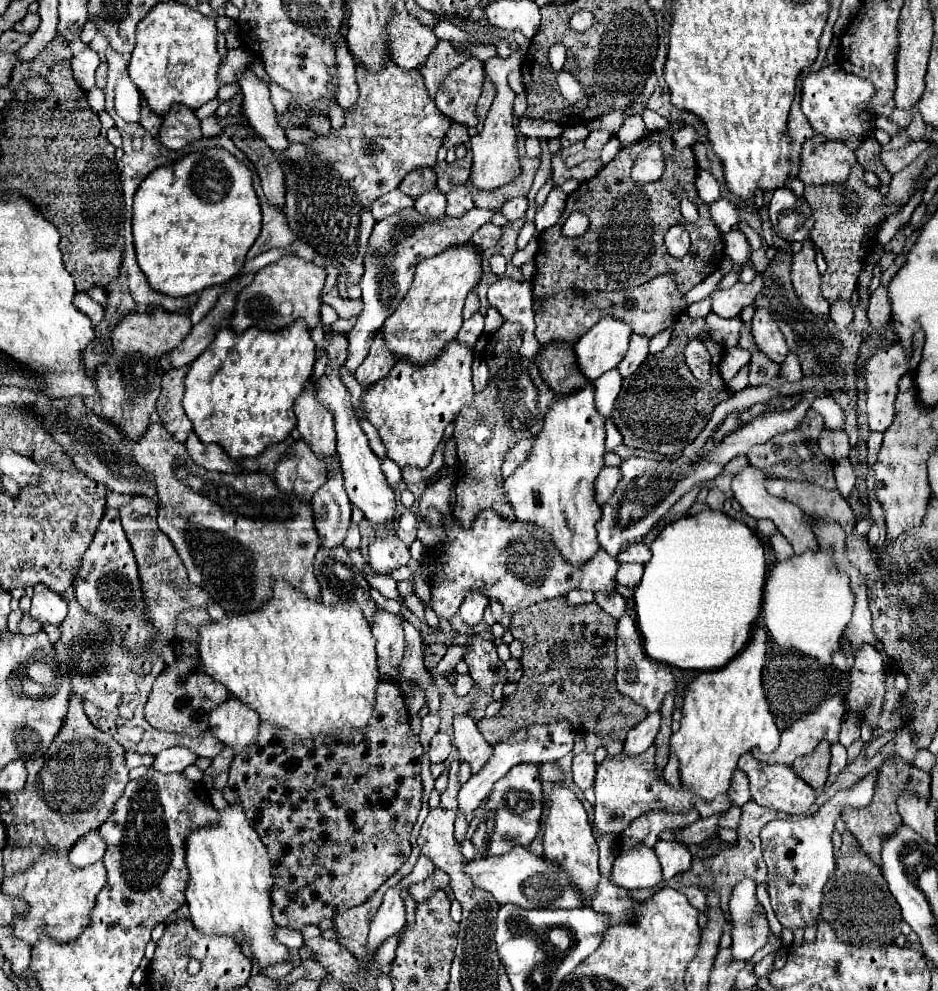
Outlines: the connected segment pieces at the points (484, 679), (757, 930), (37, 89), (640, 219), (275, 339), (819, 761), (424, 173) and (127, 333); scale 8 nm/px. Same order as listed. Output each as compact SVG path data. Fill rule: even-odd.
M471 634L471 642L465 644L465 662L479 690L489 690L497 682L507 680L507 670L497 656L495 644L483 640L479 634Z
M743 878L731 894L729 900L729 914L731 914L731 936L733 936L733 960L735 962L749 962L757 950L761 950L769 936L769 920L765 908L755 896L755 882L753 878Z
M27 78L23 84L25 84L25 90L27 90L33 98L45 98L45 96L51 94L49 84L47 84L43 78Z
M681 120L671 122L671 128L657 132L657 140L663 148L667 160L665 172L659 180L651 184L639 184L631 178L631 166L635 156L653 141L653 134L645 139L623 146L617 156L605 164L597 176L587 182L581 182L575 192L569 194L565 210L555 226L539 234L539 252L535 256L535 276L533 276L533 298L551 296L567 288L579 288L585 292L591 290L623 290L635 288L649 282L655 276L669 274L675 278L675 286L681 294L687 294L693 286L711 276L723 256L725 244L719 228L715 226L709 206L697 198L695 178L697 178L697 160L691 148L673 150L671 136L675 130L685 126ZM675 190L685 190L687 198L699 204L697 224L687 224L679 212L679 198ZM571 212L583 212L589 218L589 228L579 238L565 238L561 226ZM673 224L683 224L691 237L690 250L683 258L673 258L665 248L665 232Z
M297 318L293 324L289 324L285 330L277 330L277 332L267 332L267 330L259 330L259 328L249 328L245 330L243 334L237 334L233 332L231 328L225 328L225 330L219 330L215 340L209 344L209 348L189 366L189 372L185 376L185 396L183 396L183 410L187 414L187 418L193 422L193 430L195 434L199 436L201 442L215 442L219 444L231 458L245 458L245 456L257 456L261 454L269 444L277 444L281 440L285 440L289 436L289 432L293 430L295 426L295 412L293 412L293 402L295 398L299 396L299 392L303 390L303 384L309 380L311 372L313 372L313 364L315 364L315 342L311 340L311 332L309 328L305 326L305 320L303 318Z
M821 742L817 744L817 748L807 754L807 756L801 756L801 758L795 758L793 762L793 772L803 780L807 782L815 792L819 792L825 782L827 782L827 766L829 766L829 760L831 760L831 754L829 754L829 742Z
M417 168L417 170L411 170L403 182L399 184L399 190L409 194L411 198L417 198L419 194L425 192L425 188L433 188L435 186L435 172L431 168Z
M153 308L147 312L129 312L125 314L117 326L111 332L111 356L105 364L97 366L97 378L95 378L95 388L97 388L97 398L87 398L85 404L101 418L107 418L111 422L115 422L125 434L129 436L139 436L145 432L147 424L151 422L151 414L155 410L155 402L157 396L161 392L159 384L163 378L163 368L159 366L159 358L165 352L171 352L175 346L179 346L183 342L183 338L189 334L191 330L191 320L187 314L179 314L179 312L167 312L163 308Z

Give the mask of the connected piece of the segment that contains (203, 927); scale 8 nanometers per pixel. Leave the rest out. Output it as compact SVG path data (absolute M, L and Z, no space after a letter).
M229 804L225 810L219 810L217 824L191 832L185 852L189 870L185 898L195 928L205 934L229 934L239 942L247 938L259 968L283 962L287 958L287 948L271 936L275 922L269 910L269 892L273 886L269 854L259 840L259 834L249 826L241 806Z

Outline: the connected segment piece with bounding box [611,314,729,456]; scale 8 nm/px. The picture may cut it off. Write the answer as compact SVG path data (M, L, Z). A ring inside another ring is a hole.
M681 314L677 318L671 342L665 350L651 354L629 378L623 378L621 394L613 406L613 422L623 436L623 442L629 448L649 450L665 456L679 456L687 444L691 444L703 426L707 424L713 408L725 400L729 394L725 382L719 376L717 364L723 358L723 348L715 342L709 344L709 354L713 358L713 374L709 382L699 382L691 376L691 370L685 364L683 348L693 338L701 338L705 324L703 320L691 320Z

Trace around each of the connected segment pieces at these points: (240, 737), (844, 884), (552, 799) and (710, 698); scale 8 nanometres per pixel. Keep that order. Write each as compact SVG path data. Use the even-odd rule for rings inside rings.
M227 698L221 706L215 706L209 714L211 732L227 746L241 752L257 738L259 718L251 706L237 702L237 698Z
M849 830L841 834L843 844L837 852L837 866L825 884L823 904L821 904L821 918L831 922L837 936L855 946L885 946L893 944L895 938L901 934L901 910L893 900L887 882L881 874L881 868L871 862L871 858L861 850L859 842L853 838Z
M553 782L553 788L549 792L549 806L545 810L545 828L543 828L543 846L545 846L545 858L561 864L573 878L575 886L581 890L581 894L589 900L593 898L593 892L599 882L599 868L597 868L597 842L591 834L587 812L581 804L581 800L571 792L563 782Z
M753 628L751 642L747 648L737 654L727 666L721 670L701 672L683 694L683 718L677 734L671 736L671 752L679 758L679 772L685 772L685 786L695 790L701 798L713 800L717 794L725 794L737 768L737 760L743 752L749 752L757 746L761 752L769 754L779 746L779 728L775 726L773 714L769 710L769 702L763 690L763 668L765 668L765 652L767 652L767 632L763 628Z

